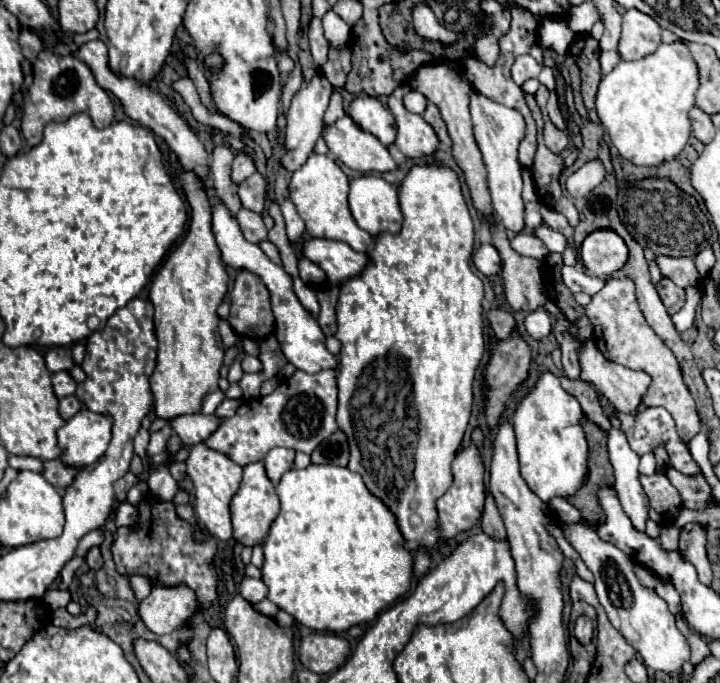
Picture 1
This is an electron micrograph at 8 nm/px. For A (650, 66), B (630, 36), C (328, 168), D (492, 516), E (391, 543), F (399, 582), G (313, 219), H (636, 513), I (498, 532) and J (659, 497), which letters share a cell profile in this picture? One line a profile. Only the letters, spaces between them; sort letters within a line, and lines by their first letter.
A
B
C G
D I
E F
H
J

